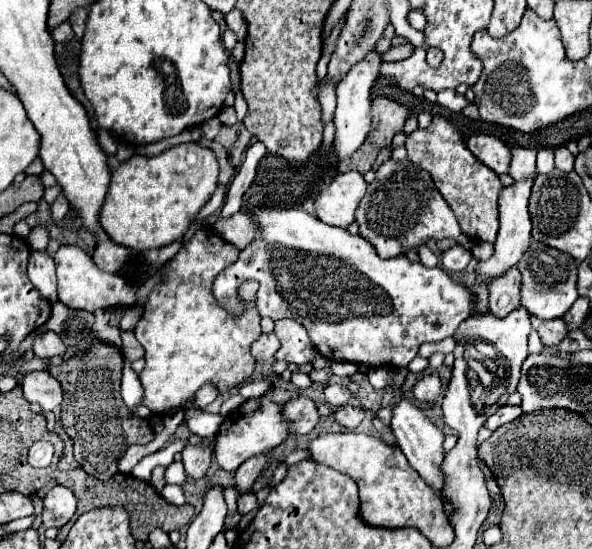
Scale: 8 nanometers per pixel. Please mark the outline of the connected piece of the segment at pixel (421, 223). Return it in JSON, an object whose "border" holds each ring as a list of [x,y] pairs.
{"border":[[[389,157],[375,169],[375,181],[367,185],[367,193],[357,207],[355,221],[359,225],[359,235],[365,237],[383,259],[405,253],[409,247],[417,249],[433,237],[451,237],[457,243],[467,239],[455,219],[455,213],[435,189],[431,175],[411,159],[395,161]]]}

